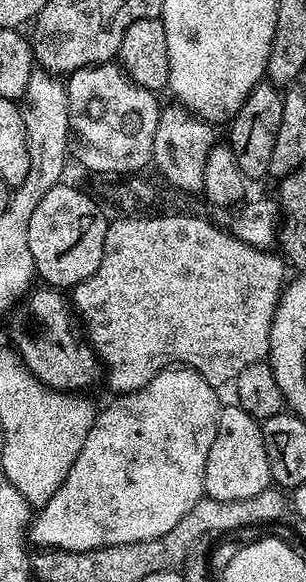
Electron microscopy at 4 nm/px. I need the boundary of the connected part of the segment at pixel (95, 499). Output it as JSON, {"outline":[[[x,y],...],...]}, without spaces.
{"outline":[[[164,366],[156,372],[151,381],[135,392],[119,394],[115,401],[107,409],[100,411],[95,417],[93,426],[85,438],[85,446],[81,446],[81,454],[77,454],[77,462],[73,464],[65,482],[59,487],[57,494],[53,496],[44,508],[38,509],[37,515],[29,525],[29,540],[32,545],[44,544],[47,550],[66,550],[73,552],[85,552],[93,548],[106,547],[108,544],[132,544],[142,540],[161,538],[161,534],[169,534],[197,502],[204,499],[203,479],[205,478],[205,462],[209,458],[209,446],[213,446],[213,438],[217,434],[217,418],[221,401],[215,393],[216,385],[205,379],[199,372],[186,366]]]}

